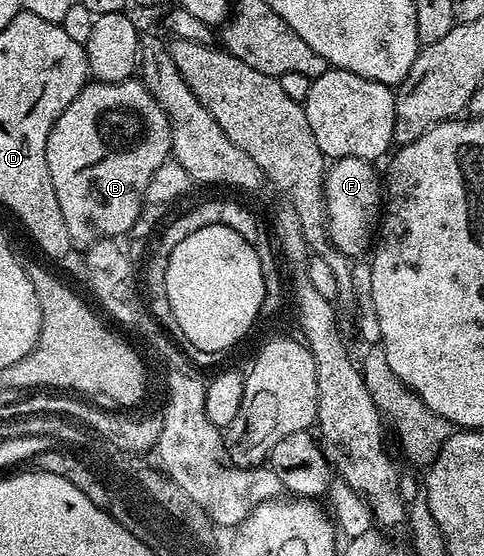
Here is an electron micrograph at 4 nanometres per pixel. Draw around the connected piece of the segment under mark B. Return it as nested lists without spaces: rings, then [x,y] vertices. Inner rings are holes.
[[[132,76],[123,82],[88,81],[83,90],[77,92],[77,96],[73,96],[69,108],[65,108],[65,112],[61,112],[61,116],[57,116],[47,141],[49,176],[53,180],[53,192],[57,192],[57,204],[61,204],[61,216],[65,216],[65,228],[69,228],[72,247],[79,248],[80,246],[80,248],[86,248],[103,238],[118,239],[120,237],[119,234],[129,233],[134,228],[135,221],[138,220],[143,206],[145,207],[147,185],[149,180],[153,180],[153,172],[157,172],[157,168],[161,168],[161,164],[168,161],[171,157],[171,125],[167,119],[167,114],[161,108],[161,104],[157,104],[157,100],[151,95],[149,88],[142,80]]]

